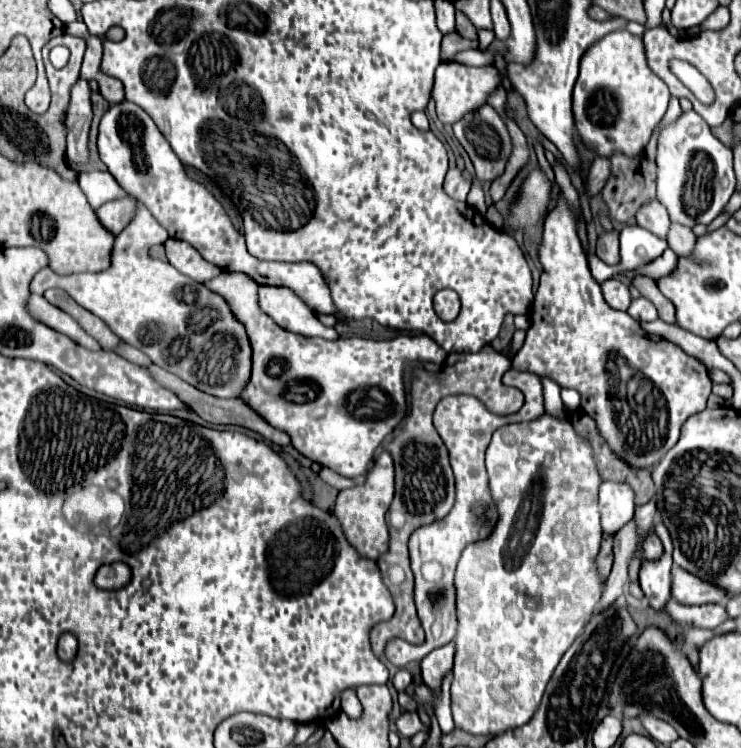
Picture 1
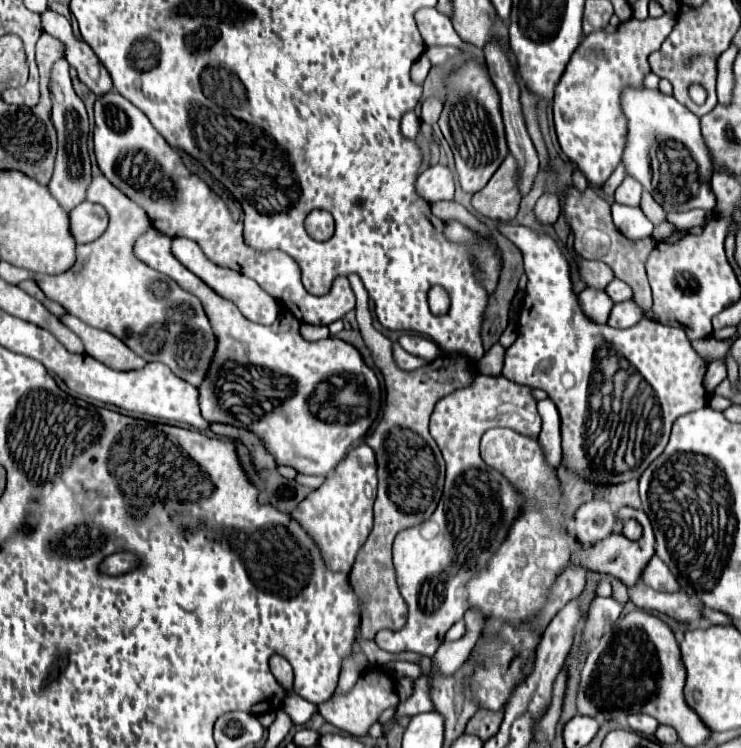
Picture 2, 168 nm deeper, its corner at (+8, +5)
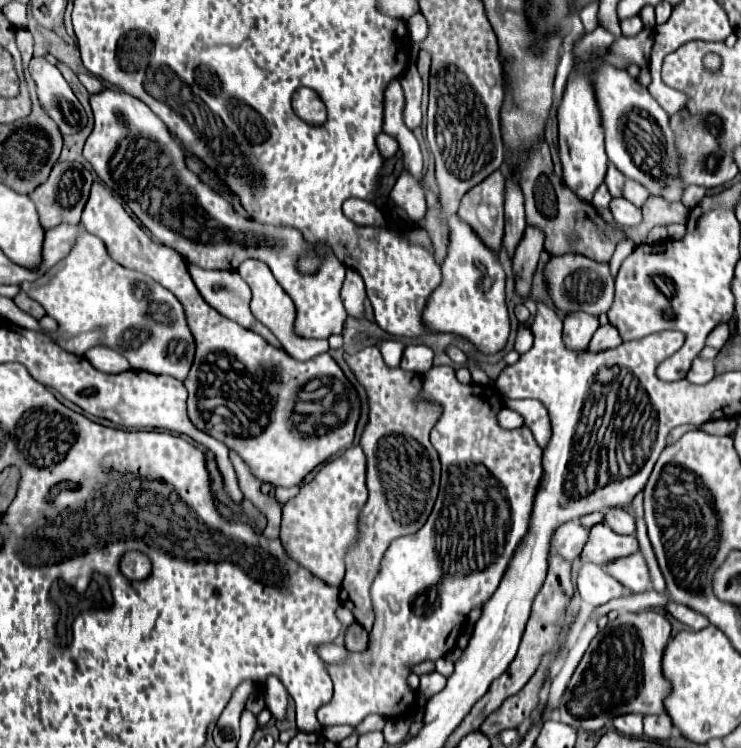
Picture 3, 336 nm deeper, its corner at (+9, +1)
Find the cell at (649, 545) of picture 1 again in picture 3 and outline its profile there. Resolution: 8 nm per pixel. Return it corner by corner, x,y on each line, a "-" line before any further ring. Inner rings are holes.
612,507
602,517
604,517
604,523
620,535
632,535
634,529
636,529
634,527
634,517
622,507

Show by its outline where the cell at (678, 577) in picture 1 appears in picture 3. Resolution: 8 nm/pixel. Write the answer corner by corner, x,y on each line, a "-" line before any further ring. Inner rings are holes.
634,553
632,557
620,557
620,561
612,561
612,565
604,565
604,569
634,593
642,593
650,587
648,567
640,553

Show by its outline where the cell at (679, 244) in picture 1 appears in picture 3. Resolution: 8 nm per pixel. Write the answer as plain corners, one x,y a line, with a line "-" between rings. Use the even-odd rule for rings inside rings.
632,179
624,181
624,199
632,201
636,207
642,207
642,203
646,201
646,197
648,197
648,191
640,183
636,183

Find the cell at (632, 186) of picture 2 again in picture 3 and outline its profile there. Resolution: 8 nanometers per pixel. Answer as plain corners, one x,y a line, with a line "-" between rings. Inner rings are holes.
612,163
608,165
608,173
606,173
606,177
604,177
604,183
606,183
606,187
608,187
608,191
610,191
612,197
622,197
624,175
622,175

